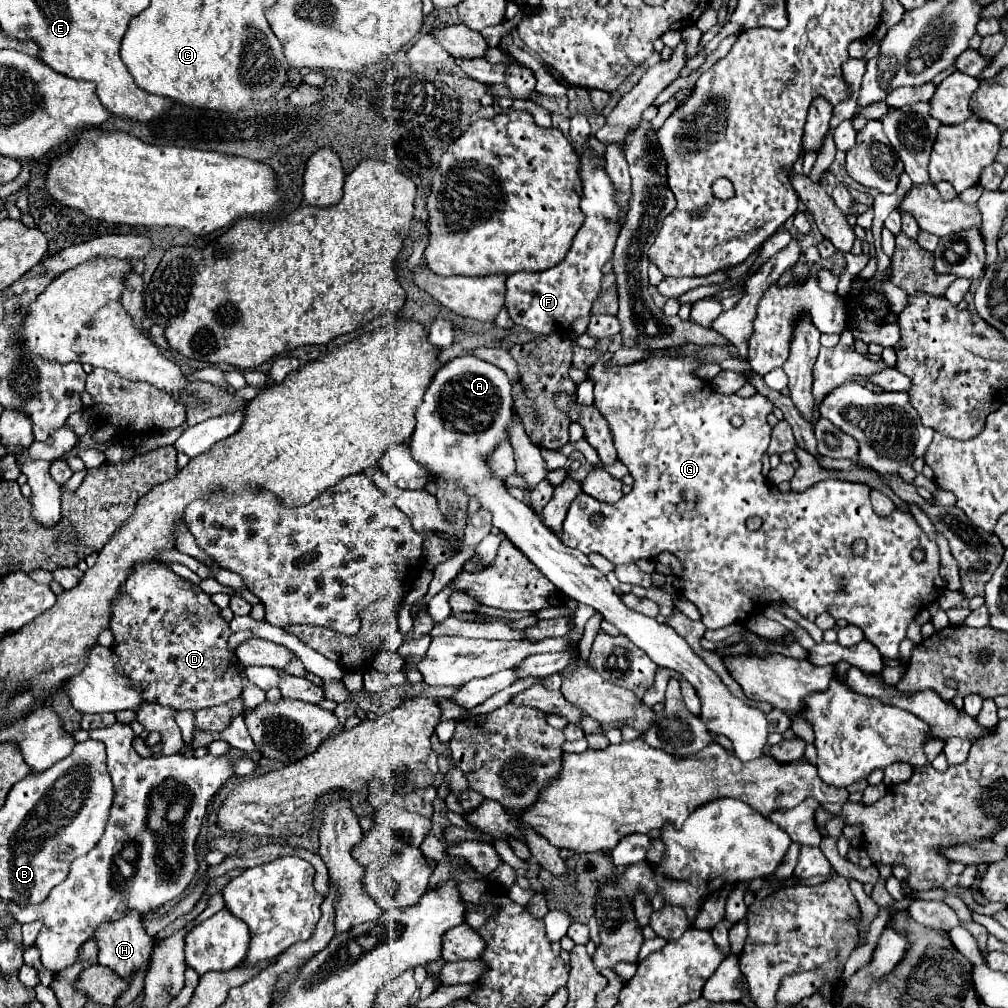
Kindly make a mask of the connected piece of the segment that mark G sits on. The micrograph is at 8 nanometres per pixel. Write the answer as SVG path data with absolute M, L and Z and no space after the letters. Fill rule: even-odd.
M685 346L685 348L671 348L667 350L665 356L661 358L649 358L645 362L635 362L635 364L627 364L627 366L611 366L609 362L599 362L589 370L589 376L595 378L595 404L597 408L601 408L601 412L605 412L605 416L609 416L609 424L613 424L613 436L615 436L615 448L619 452L619 460L629 468L629 474L633 476L633 488L627 496L623 496L617 504L601 504L595 502L593 498L589 498L589 494L579 494L573 504L567 510L567 518L563 522L563 532L561 532L561 542L569 548L581 550L583 554L591 554L597 552L601 556L605 556L611 564L629 564L629 562L637 562L637 560L655 560L661 552L671 552L673 556L679 558L681 562L681 596L685 596L689 602L693 602L699 612L701 612L701 622L709 628L709 630L719 630L723 626L729 624L739 624L743 622L753 612L757 606L767 606L775 600L781 600L785 604L789 604L791 608L795 608L803 618L807 620L815 620L817 614L821 612L829 612L833 618L845 618L849 624L855 624L863 630L865 638L877 646L877 650L881 652L881 656L891 658L891 660L899 660L901 652L899 652L899 644L905 638L907 632L907 624L915 618L917 614L917 604L927 606L931 602L935 602L941 596L941 576L939 576L939 548L935 542L929 540L929 536L921 530L921 526L915 522L915 518L909 512L903 512L899 508L895 508L889 516L879 516L875 514L875 510L871 508L871 500L869 500L869 486L861 484L861 482L843 482L843 480L823 480L813 484L811 488L803 490L803 492L781 492L775 484L771 484L762 474L762 457L767 452L769 440L771 440L771 426L767 421L767 414L773 412L773 404L765 398L765 396L751 396L751 398L739 398L735 394L731 396L723 396L715 390L711 390L711 384L697 378L695 370L703 364L709 362L719 362L725 360L725 348L697 348L697 346ZM739 414L743 418L743 426L735 428L731 424L731 416ZM601 514L603 516L603 524L595 524L593 516ZM749 516L759 516L763 518L763 526L757 532L749 532L745 526L745 520ZM863 538L867 542L867 550L861 556L855 556L851 550L853 540ZM921 546L925 550L925 562L915 562L911 558L911 552Z

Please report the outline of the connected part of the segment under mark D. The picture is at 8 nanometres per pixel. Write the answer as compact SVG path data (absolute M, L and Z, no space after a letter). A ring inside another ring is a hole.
M159 562L139 564L113 602L111 632L115 636L113 652L119 656L117 668L121 668L133 684L143 688L147 702L165 704L175 710L201 710L239 698L243 692L243 666L237 664L235 652L229 650L231 628L219 612L209 594L177 576L169 566Z

